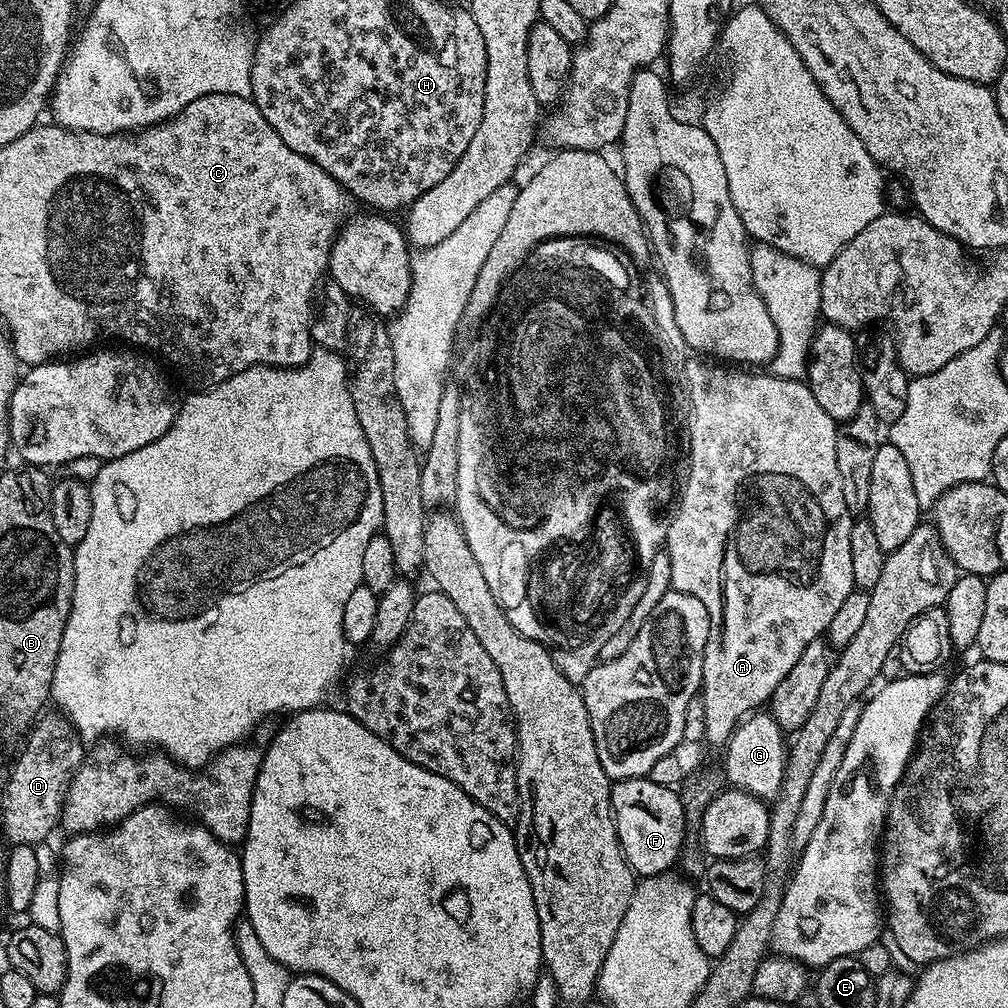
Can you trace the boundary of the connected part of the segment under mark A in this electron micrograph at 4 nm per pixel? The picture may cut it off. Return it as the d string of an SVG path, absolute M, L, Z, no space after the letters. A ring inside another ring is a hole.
M688 358L684 362L684 386L688 393L688 402L690 411L688 414L688 443L690 445L688 453L690 454L690 466L688 467L688 479L684 482L684 491L680 493L680 499L671 513L668 521L668 538L666 541L666 550L670 554L670 578L672 579L672 588L682 594L690 594L694 598L698 598L698 602L702 602L702 606L706 606L708 617L710 618L710 634L706 642L706 650L704 651L704 661L702 662L702 682L700 683L699 697L706 706L706 728L704 730L704 740L707 743L727 745L732 738L732 733L736 731L738 725L749 714L755 713L757 710L763 709L769 703L774 694L774 690L778 690L778 682L782 682L782 678L786 678L786 674L790 674L790 669L794 667L794 662L798 662L798 658L802 658L802 650L806 650L806 646L810 646L810 642L814 642L817 638L823 637L828 631L834 614L842 606L842 602L846 602L846 598L856 588L854 582L854 565L850 563L850 530L854 514L846 506L846 497L842 494L842 478L838 475L838 453L834 450L834 442L836 441L837 421L830 418L830 414L826 414L826 410L822 410L822 406L818 406L818 398L814 398L814 394L808 389L804 380L787 380L781 376L773 376L765 374L760 370L741 370L736 366L725 366L720 362L709 362L704 358Z

